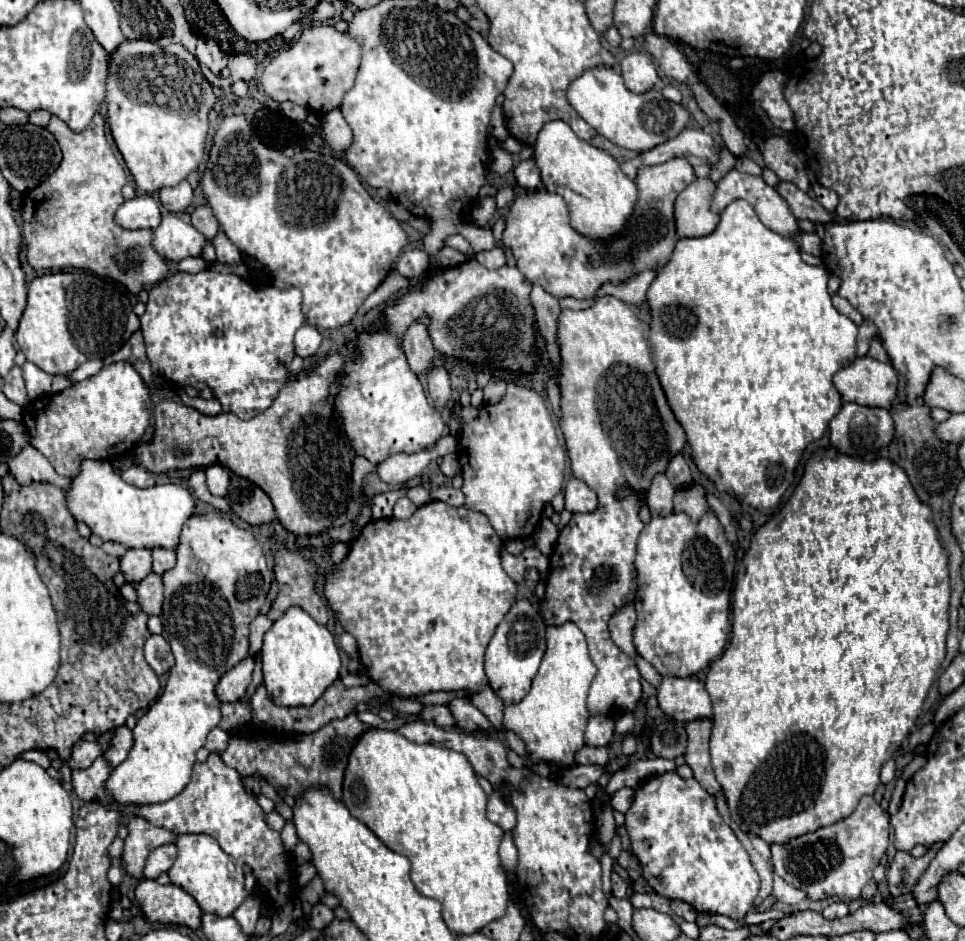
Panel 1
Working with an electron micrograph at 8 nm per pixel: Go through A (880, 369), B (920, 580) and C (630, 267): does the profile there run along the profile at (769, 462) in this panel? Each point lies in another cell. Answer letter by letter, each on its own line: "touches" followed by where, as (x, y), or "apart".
A: touches (834, 382)
B: touches (777, 509)
C: touches (669, 257)

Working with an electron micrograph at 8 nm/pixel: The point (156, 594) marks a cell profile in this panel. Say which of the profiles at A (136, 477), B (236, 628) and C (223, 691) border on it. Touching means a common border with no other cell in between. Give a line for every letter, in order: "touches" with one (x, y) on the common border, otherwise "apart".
A: apart
B: touches (163, 594)
C: apart

